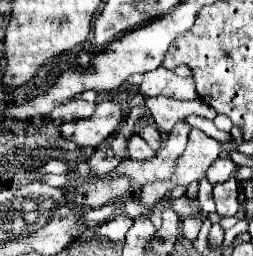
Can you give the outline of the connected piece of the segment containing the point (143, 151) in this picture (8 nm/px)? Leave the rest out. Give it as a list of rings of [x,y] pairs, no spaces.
[[[130,136],[130,142],[128,142],[130,146],[128,146],[128,152],[130,152],[130,158],[134,158],[134,160],[146,160],[146,158],[150,158],[150,156],[154,156],[154,152],[152,152],[152,148],[140,138],[140,136]]]

